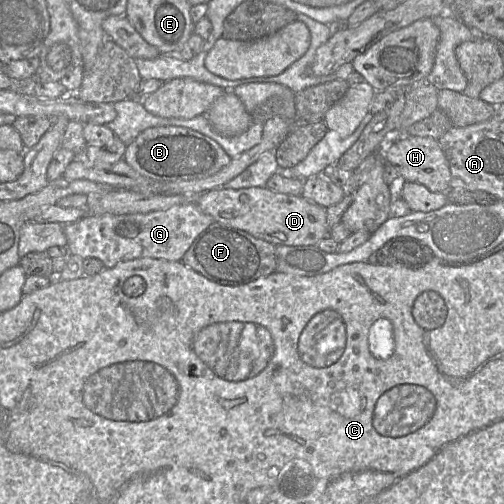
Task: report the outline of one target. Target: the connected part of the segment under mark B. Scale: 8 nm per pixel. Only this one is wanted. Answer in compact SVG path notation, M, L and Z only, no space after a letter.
M179 126L150 127L127 145L124 160L138 173L159 181L207 178L227 166L232 158L213 139Z

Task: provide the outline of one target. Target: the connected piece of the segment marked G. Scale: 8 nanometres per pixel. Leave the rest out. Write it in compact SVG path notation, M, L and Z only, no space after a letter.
M196 202L174 205L166 210L130 214L85 214L63 227L70 254L82 259L99 259L106 268L119 262L142 257L180 261L195 239L214 219L205 214Z

